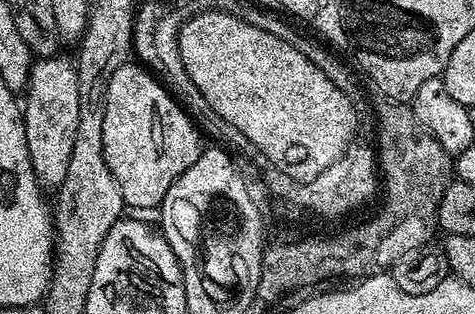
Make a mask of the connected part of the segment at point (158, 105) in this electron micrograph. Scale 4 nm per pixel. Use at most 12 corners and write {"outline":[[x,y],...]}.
{"outline":[[140,63],[111,74],[103,154],[126,205],[156,209],[202,133]]}

